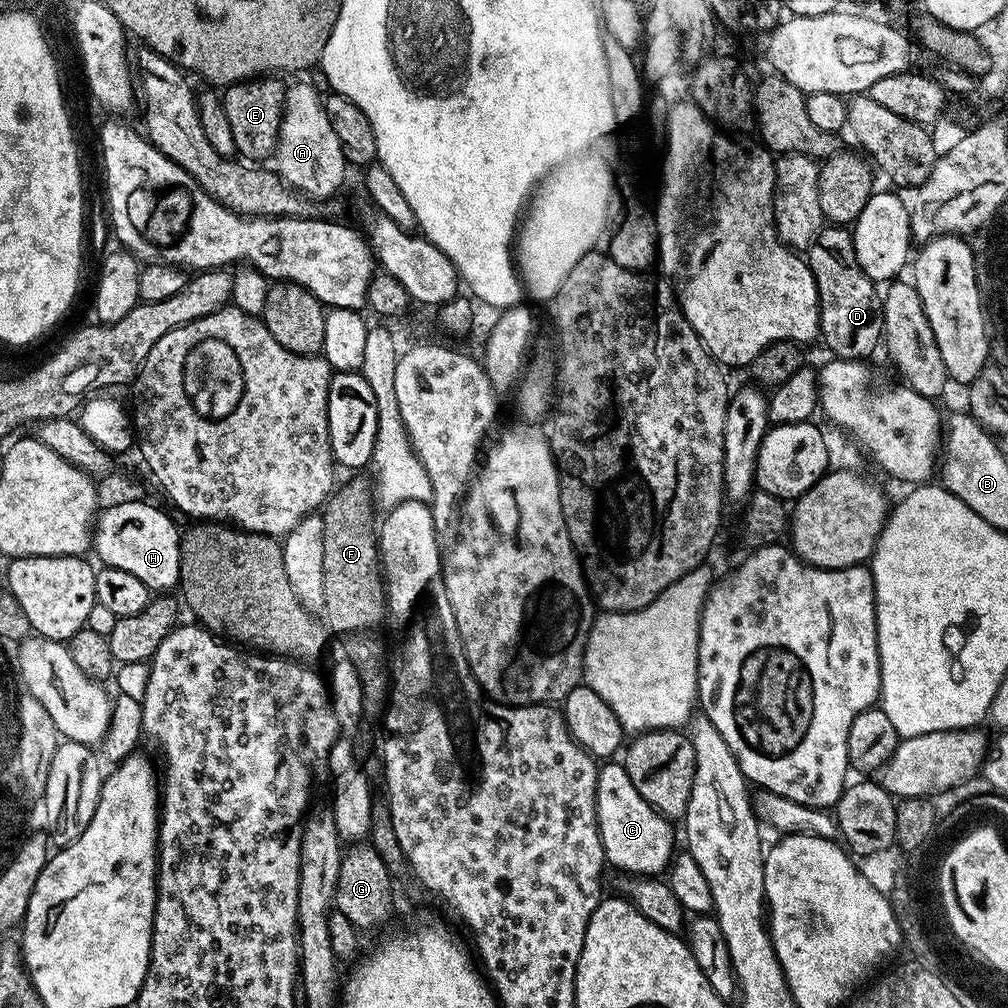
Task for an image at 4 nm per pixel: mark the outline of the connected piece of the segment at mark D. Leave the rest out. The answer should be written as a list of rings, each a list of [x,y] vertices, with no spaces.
[[[825,226],[808,247],[806,259],[818,286],[820,336],[833,357],[866,360],[883,339],[884,309],[877,285],[858,266],[851,231],[844,226]]]

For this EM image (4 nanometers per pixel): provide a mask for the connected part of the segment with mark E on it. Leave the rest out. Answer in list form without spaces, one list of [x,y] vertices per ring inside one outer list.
[[[265,74],[254,80],[244,80],[240,84],[230,84],[223,89],[222,107],[230,121],[230,130],[234,134],[236,151],[241,157],[252,162],[264,162],[276,150],[276,136],[280,132],[280,117],[284,114],[286,84],[283,79]]]

